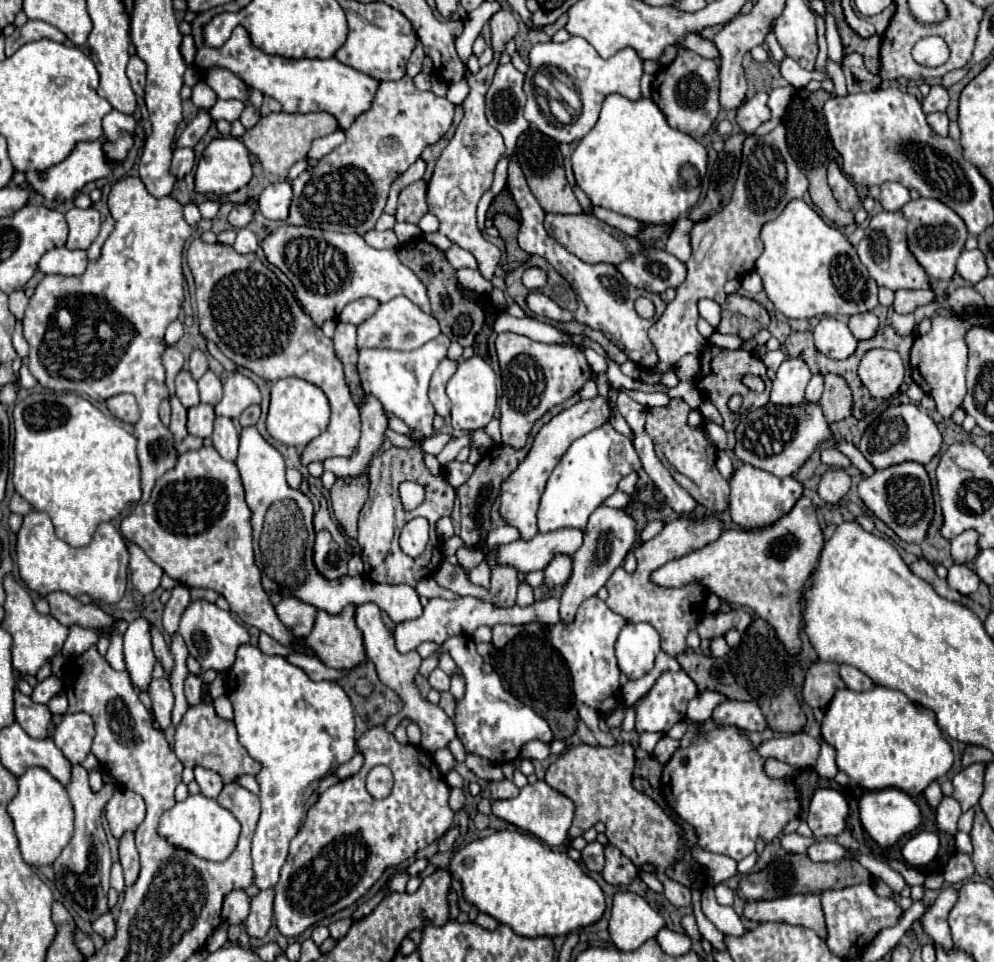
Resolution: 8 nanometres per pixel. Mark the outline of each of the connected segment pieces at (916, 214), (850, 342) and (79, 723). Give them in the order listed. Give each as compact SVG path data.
M935 198L911 200L901 208L901 212L909 222L907 224L909 250L915 254L919 264L933 280L951 280L951 276L955 274L957 258L969 236L965 230L965 222L961 222L961 218L953 210L949 210L949 206L945 206L943 202L937 202Z
M823 318L813 328L813 336L817 350L835 360L849 358L857 348L857 338L851 334L847 324L835 318Z
M65 714L61 724L57 724L53 742L67 756L71 764L81 764L91 752L91 742L95 736L93 720L89 714Z

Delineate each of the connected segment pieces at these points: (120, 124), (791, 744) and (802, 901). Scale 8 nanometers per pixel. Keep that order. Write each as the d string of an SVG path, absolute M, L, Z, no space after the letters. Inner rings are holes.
M111 110L103 118L103 132L105 132L105 144L103 152L107 156L107 162L121 162L127 158L129 150L133 148L133 134L135 134L135 118L121 114L117 110Z
M799 732L799 734L767 740L757 748L757 752L763 758L777 758L793 766L795 770L805 770L815 766L819 756L819 742L805 732Z
M795 894L775 900L747 902L743 916L753 922L787 922L805 926L825 940L825 918L817 894Z

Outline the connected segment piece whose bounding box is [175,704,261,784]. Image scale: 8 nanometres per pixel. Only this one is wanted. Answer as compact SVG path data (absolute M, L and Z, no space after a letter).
M199 704L185 712L185 716L181 718L181 724L177 726L177 734L175 734L175 754L183 766L189 766L189 768L205 766L205 768L219 772L225 784L233 782L239 774L255 776L257 770L261 768L257 766L257 762L253 762L253 758L249 758L247 750L239 744L233 722L225 722L215 716L213 704Z

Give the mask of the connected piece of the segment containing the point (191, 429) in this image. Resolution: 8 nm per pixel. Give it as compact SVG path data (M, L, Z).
M197 404L187 412L187 432L199 438L207 438L213 432L213 420L215 420L213 406Z

